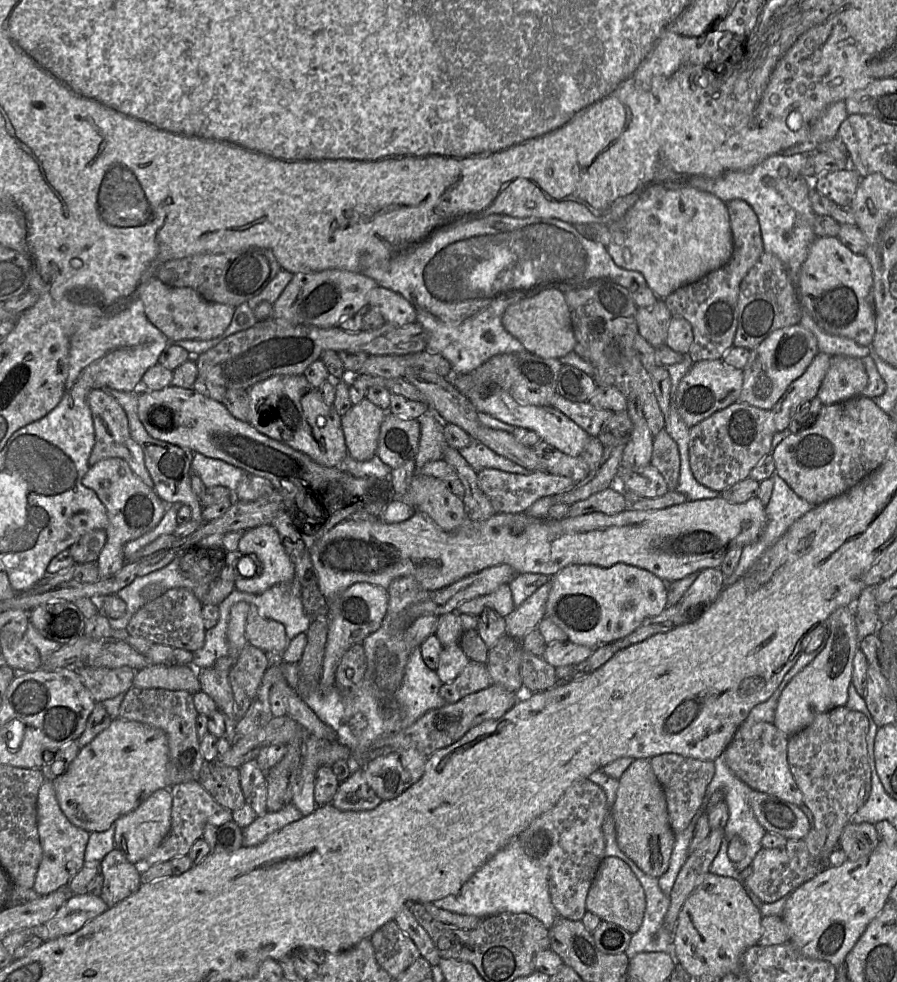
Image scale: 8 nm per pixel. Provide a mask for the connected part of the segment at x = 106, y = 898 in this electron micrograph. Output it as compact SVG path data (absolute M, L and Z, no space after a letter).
M114 848L100 862L103 876L101 899L109 908L130 897L140 888L141 867L131 864Z

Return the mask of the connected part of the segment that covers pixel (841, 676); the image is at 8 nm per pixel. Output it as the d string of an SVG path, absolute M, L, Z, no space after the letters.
M842 606L832 612L824 624L828 636L823 650L789 681L778 699L773 724L786 736L808 726L818 714L847 703L853 659L859 649L854 616L848 606Z

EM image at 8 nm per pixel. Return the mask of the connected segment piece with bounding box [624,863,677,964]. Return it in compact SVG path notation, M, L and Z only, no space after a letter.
M636 863L629 867L644 889L646 906L642 924L638 931L631 935L624 952L629 959L640 952L666 952L677 964L674 932L669 931L664 924L670 904L669 895L660 889L658 878L645 876Z

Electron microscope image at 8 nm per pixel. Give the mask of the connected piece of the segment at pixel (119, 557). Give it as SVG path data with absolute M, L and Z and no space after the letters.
M106 458L92 465L82 480L94 490L107 510L106 542L97 559L99 577L108 578L122 569L127 562L124 547L134 539L151 531L162 519L166 504L155 490L146 485L121 458Z

